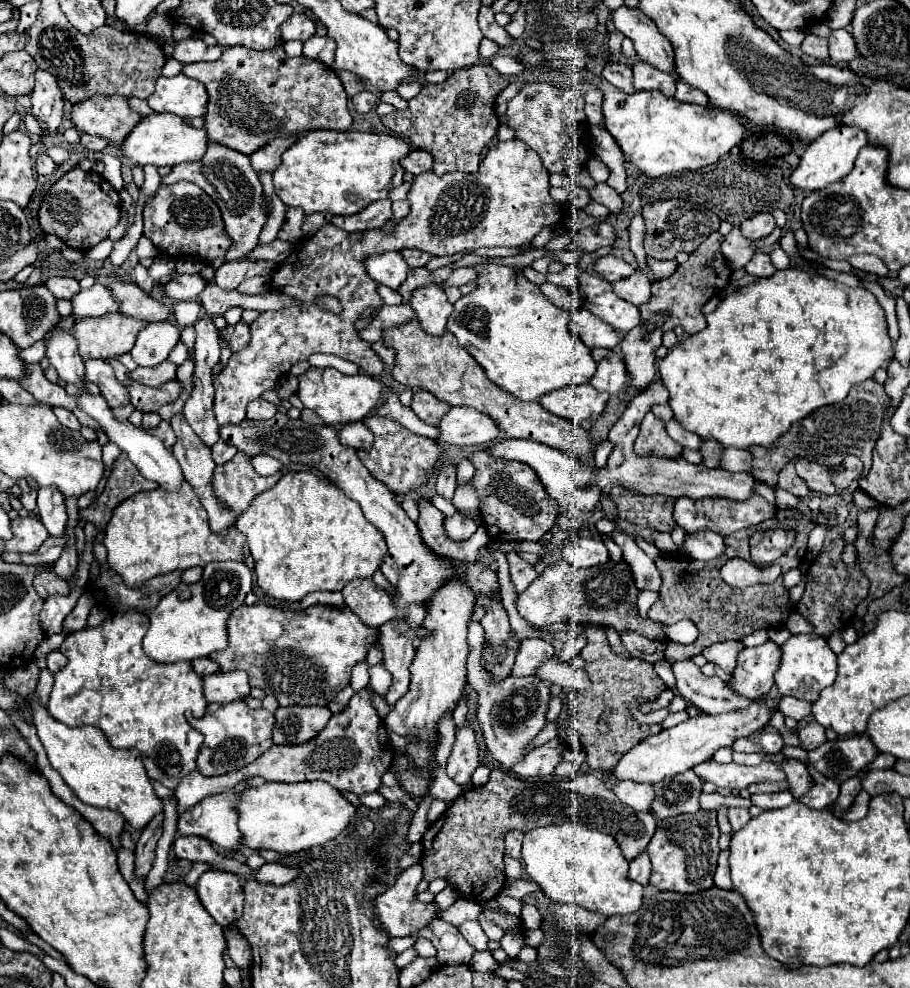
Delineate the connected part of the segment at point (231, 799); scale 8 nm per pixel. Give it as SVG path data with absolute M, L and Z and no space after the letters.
M245 779L237 783L231 791L227 793L219 793L219 795L211 795L203 801L199 801L195 807L187 809L181 817L179 817L179 823L177 823L177 829L181 835L199 835L203 839L209 839L213 845L219 845L221 849L225 851L241 851L245 847L245 839L243 839L243 833L239 831L237 827L237 819L239 819L239 813L237 813L237 801L241 799L241 791L245 791L246 784Z

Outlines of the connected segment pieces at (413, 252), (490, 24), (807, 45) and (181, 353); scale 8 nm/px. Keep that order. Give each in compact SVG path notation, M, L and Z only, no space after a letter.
M405 249L401 251L401 255L405 257L405 261L409 263L409 267L425 267L429 259L433 259L433 255L425 253L425 251L417 251L417 249Z
M481 7L481 11L479 11L479 27L481 27L481 31L483 31L483 35L487 37L487 39L491 39L491 41L495 41L499 47L509 47L515 39L501 27L501 25L497 25L495 23L495 19L493 19L493 11L491 11L491 7Z
M809 33L809 35L805 37L805 41L801 43L801 49L803 49L807 55L815 57L817 61L821 61L821 63L825 63L825 61L829 59L829 47L827 47L827 39L825 39L825 37L817 37L817 35Z
M179 340L177 345L169 354L168 359L175 363L176 365L180 366L187 358L188 351L185 345Z

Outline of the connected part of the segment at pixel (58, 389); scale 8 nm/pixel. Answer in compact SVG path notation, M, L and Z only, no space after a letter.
M29 365L29 375L25 375L25 379L21 379L21 387L27 389L33 397L37 397L39 403L45 403L45 405L51 405L51 407L65 407L69 411L73 411L79 419L81 425L85 427L97 427L93 423L93 419L89 419L89 415L83 415L75 403L73 397L69 397L65 393L65 389L61 385L55 385L51 383L39 365Z

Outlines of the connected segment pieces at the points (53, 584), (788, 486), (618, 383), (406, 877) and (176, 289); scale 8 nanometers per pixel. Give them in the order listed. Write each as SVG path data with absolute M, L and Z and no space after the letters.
M43 571L41 575L37 575L33 585L35 585L37 595L43 601L51 595L69 595L69 591L71 591L71 587L63 579L57 579L55 571Z
M789 463L789 465L779 473L779 483L777 483L777 485L779 485L781 489L797 495L797 497L809 495L809 487L807 487L807 483L797 475L793 463Z
M611 353L607 359L603 359L597 367L597 373L591 379L591 385L597 391L609 393L609 395L617 395L623 391L627 383L627 367L621 359L621 355Z
M415 863L411 867L407 867L397 879L395 879L395 885L389 887L383 895L379 895L377 899L373 899L373 911L377 915L377 921L381 923L381 927L385 931L389 931L389 935L393 937L405 937L405 935L411 935L413 931L421 929L427 925L427 921L431 917L437 915L437 907L433 903L421 903L417 901L417 883L421 881L421 865Z
M177 275L169 283L159 285L163 293L173 301L193 301L205 289L201 275Z

